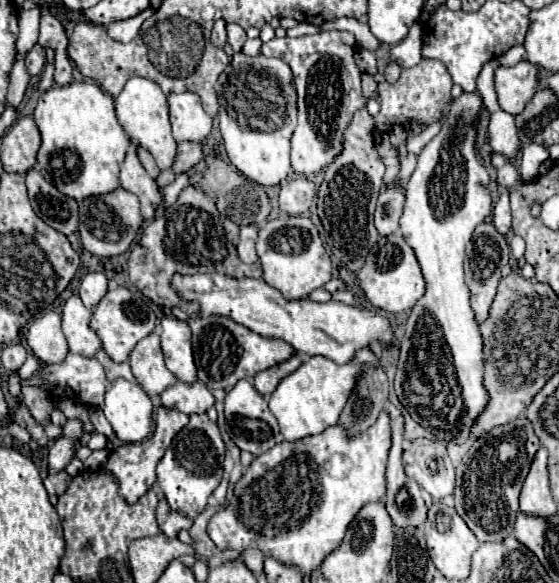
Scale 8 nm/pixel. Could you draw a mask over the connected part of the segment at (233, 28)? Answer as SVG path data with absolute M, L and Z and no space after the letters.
M228 24L226 30L228 30L228 42L232 44L234 52L240 52L242 46L244 46L244 42L246 42L246 32L244 32L244 28L240 28L238 24Z

